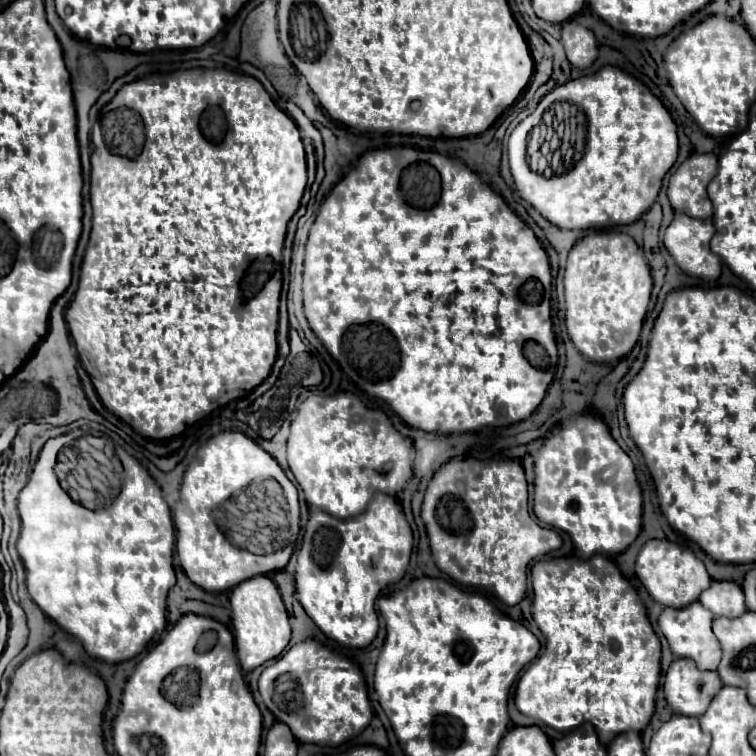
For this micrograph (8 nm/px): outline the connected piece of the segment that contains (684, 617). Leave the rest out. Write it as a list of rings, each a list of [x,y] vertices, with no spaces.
[[[694,601],[686,609],[666,607],[658,617],[658,627],[664,633],[670,645],[670,651],[676,659],[686,657],[686,659],[692,659],[700,671],[716,671],[722,659],[722,647],[716,635],[712,633],[712,621],[714,621],[714,615],[700,601]]]

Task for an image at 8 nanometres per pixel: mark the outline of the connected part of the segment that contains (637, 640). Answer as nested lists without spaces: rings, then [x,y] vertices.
[[[594,555],[594,557],[586,560],[576,557],[558,557],[538,561],[532,567],[532,587],[534,587],[532,617],[534,617],[538,629],[542,631],[542,635],[546,637],[546,649],[540,657],[536,657],[526,667],[526,671],[522,673],[520,681],[518,681],[514,701],[516,701],[516,707],[520,709],[520,713],[534,717],[534,719],[540,719],[542,723],[546,723],[548,727],[554,727],[558,731],[566,731],[566,729],[580,725],[582,721],[590,721],[594,725],[602,745],[608,745],[622,731],[642,731],[654,713],[654,697],[656,697],[656,689],[658,689],[658,681],[660,681],[660,639],[654,633],[654,629],[646,617],[646,607],[642,605],[636,589],[622,577],[618,567],[602,555]]]

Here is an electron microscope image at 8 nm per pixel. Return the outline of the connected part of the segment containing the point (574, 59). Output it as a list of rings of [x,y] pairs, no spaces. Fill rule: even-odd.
[[[564,21],[562,23],[562,45],[566,49],[566,57],[574,67],[586,69],[598,57],[598,43],[590,29],[582,27],[580,23]]]

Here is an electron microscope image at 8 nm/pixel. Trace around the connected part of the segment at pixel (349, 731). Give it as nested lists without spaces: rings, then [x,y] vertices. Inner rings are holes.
[[[314,639],[292,645],[282,657],[268,665],[258,679],[258,691],[264,705],[278,721],[290,725],[300,743],[342,745],[350,737],[362,733],[372,719],[372,707],[360,667],[330,651],[328,669],[328,649]]]

